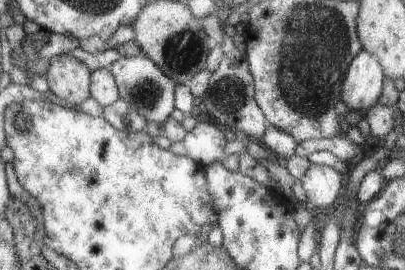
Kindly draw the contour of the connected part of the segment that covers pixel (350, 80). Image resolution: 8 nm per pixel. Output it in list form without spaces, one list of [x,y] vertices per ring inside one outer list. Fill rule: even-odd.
[[[368,50],[352,62],[343,87],[343,102],[352,110],[370,110],[383,96],[385,78],[383,62]]]

